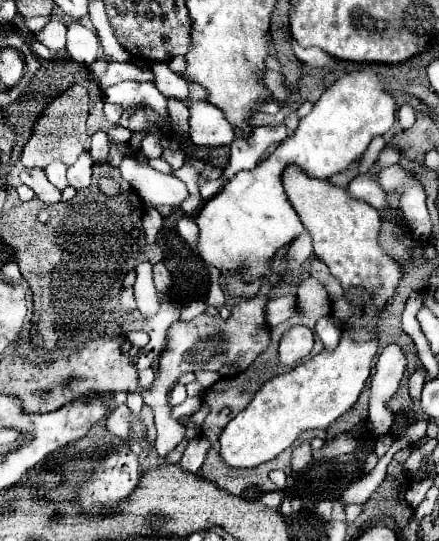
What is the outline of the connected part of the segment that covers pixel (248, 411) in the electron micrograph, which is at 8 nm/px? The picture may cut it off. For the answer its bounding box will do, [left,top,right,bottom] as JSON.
[220,165,402,467]

